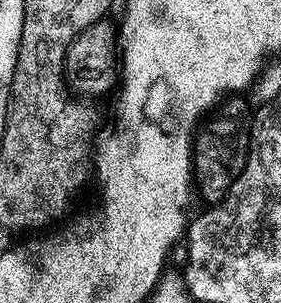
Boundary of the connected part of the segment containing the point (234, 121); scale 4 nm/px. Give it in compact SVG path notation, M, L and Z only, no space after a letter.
M239 97L226 100L214 116L210 118L210 121L212 121L207 133L200 132L195 138L193 146L193 185L197 190L198 200L200 197L204 201L202 203L204 206L220 205L227 198L233 183L237 183L237 179L245 167L247 154L251 151L250 136L235 137L242 129L244 132L245 122L249 117L249 109L247 113L247 105L241 100L243 99Z

